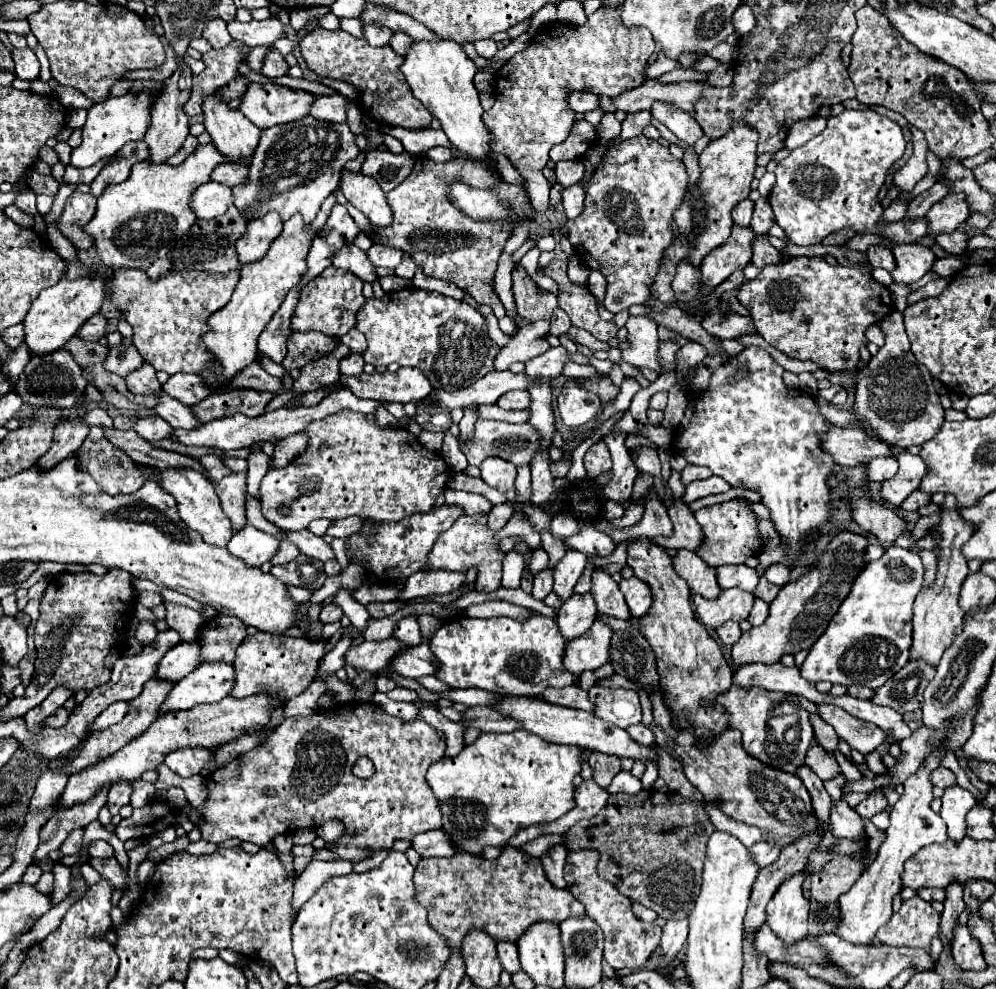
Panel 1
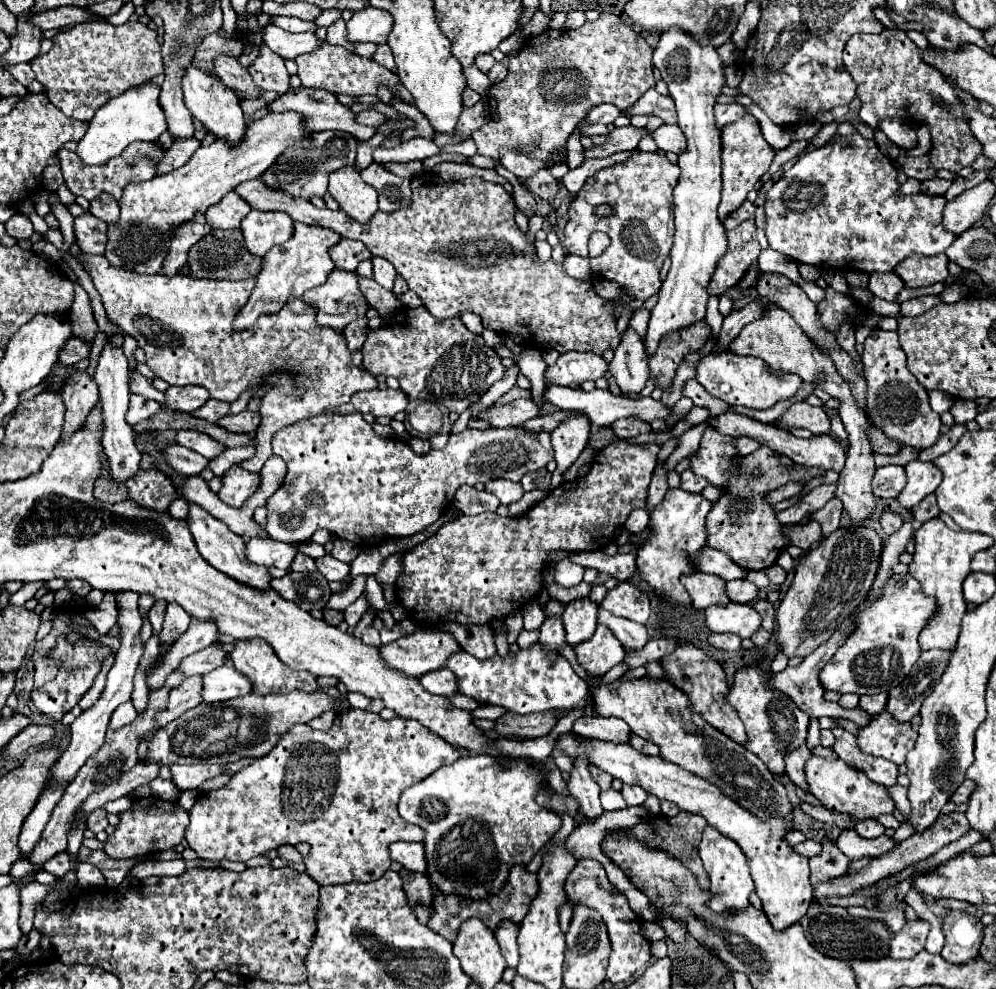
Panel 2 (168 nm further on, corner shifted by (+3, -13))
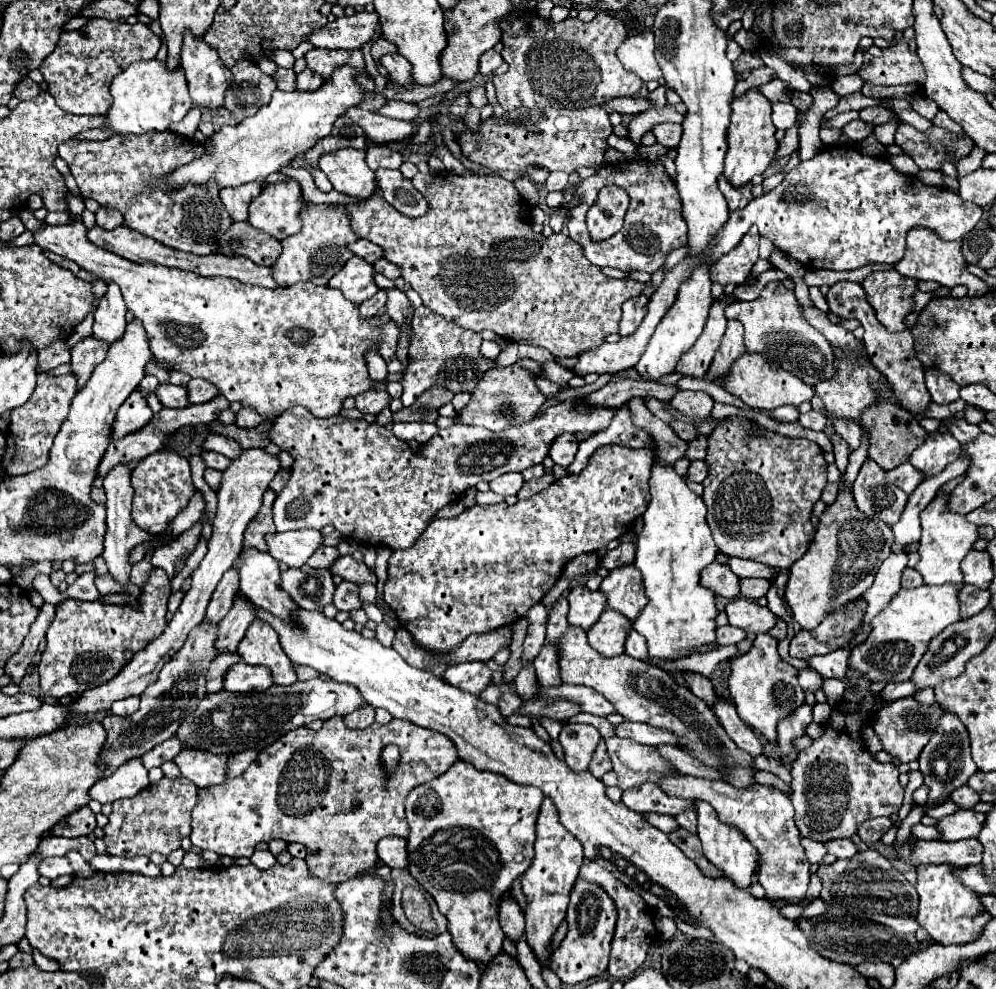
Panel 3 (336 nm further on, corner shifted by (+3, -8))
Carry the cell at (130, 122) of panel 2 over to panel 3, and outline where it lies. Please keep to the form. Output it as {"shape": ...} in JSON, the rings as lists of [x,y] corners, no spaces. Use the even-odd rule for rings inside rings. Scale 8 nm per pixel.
{"shape":[[[151,59],[145,63],[133,63],[119,73],[111,83],[111,107],[103,113],[103,129],[111,129],[115,135],[143,135],[151,131],[167,131],[171,123],[181,121],[191,109],[189,91],[181,69],[169,71],[165,63]]]}

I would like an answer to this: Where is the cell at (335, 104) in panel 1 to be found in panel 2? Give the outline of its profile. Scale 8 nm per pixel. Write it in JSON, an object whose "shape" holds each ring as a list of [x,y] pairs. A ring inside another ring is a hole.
{"shape":[[[363,110],[357,114],[357,122],[365,124],[365,126],[379,126],[385,120],[387,120],[387,116],[377,112],[377,110]]]}

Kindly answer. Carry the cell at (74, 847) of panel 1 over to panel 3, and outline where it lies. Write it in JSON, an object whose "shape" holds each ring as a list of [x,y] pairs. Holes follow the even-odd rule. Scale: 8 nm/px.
{"shape":[[[47,857],[47,859],[41,861],[39,873],[47,879],[55,879],[55,877],[61,877],[61,875],[73,875],[73,869],[71,869],[67,857]]]}

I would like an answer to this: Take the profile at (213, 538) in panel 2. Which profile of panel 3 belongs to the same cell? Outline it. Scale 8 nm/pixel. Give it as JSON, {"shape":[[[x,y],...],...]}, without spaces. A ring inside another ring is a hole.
{"shape":[[[243,547],[233,567],[239,573],[239,589],[257,607],[289,619],[297,605],[285,595],[279,581],[279,563],[265,551]]]}

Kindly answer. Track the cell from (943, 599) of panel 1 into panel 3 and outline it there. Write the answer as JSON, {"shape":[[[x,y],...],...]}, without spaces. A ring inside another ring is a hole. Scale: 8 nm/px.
{"shape":[[[937,495],[923,511],[921,511],[921,541],[919,541],[919,563],[915,565],[915,571],[921,573],[925,585],[957,585],[963,587],[963,575],[959,571],[959,563],[963,557],[973,549],[975,541],[979,539],[977,525],[969,523],[963,515],[953,515],[945,509],[947,495]]]}

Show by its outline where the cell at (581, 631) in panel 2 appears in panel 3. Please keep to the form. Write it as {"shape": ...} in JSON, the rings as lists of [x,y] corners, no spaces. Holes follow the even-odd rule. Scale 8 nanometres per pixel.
{"shape":[[[581,585],[573,587],[567,599],[569,599],[567,621],[575,627],[585,629],[585,631],[597,623],[599,615],[605,609],[605,595],[601,595],[601,591],[593,593]]]}

